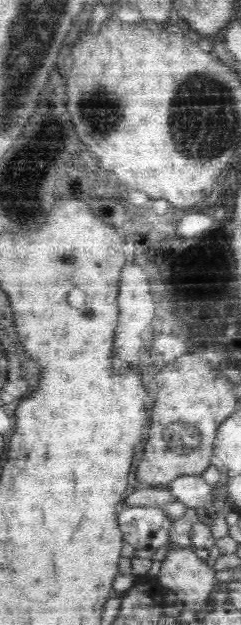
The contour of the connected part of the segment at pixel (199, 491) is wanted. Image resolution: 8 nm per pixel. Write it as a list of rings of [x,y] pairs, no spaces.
[[[186,475],[171,481],[167,489],[175,499],[188,508],[203,507],[205,510],[210,510],[214,498],[213,488],[207,485],[202,476]]]

